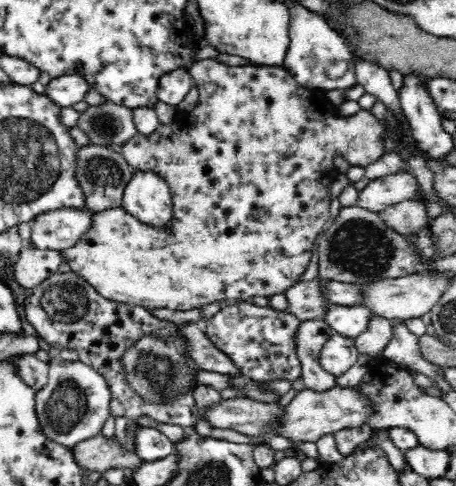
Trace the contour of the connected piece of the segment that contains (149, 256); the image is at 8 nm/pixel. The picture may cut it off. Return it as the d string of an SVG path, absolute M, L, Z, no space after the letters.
M213 58L195 61L189 69L193 80L199 85L199 103L195 105L189 113L189 125L185 121L170 121L166 124L159 124L154 132L143 135L137 132L129 141L122 145L120 153L130 167L135 171L152 171L161 176L169 186L174 199L173 202L173 226L169 231L159 230L151 226L143 225L133 215L127 213L125 209L109 209L107 211L94 212L91 217L91 225L77 241L67 249L60 251L62 261L67 263L72 273L84 279L93 289L104 297L121 303L143 306L144 308L169 307L169 309L193 309L193 307L205 306L213 301L222 301L223 304L229 301L249 300L254 295L269 297L275 293L284 293L295 282L297 277L305 271L309 259L311 259L311 245L317 234L330 219L329 207L331 198L329 197L329 187L337 175L337 169L333 164L335 157L343 157L351 166L361 165L366 167L370 163L375 163L386 153L391 153L385 144L385 128L381 121L377 120L368 110L361 109L351 115L351 123L343 121L331 121L325 115L321 115L319 107L311 105L313 93L311 89L300 85L281 66L256 66L255 64L244 64L229 66L222 62L217 62Z

